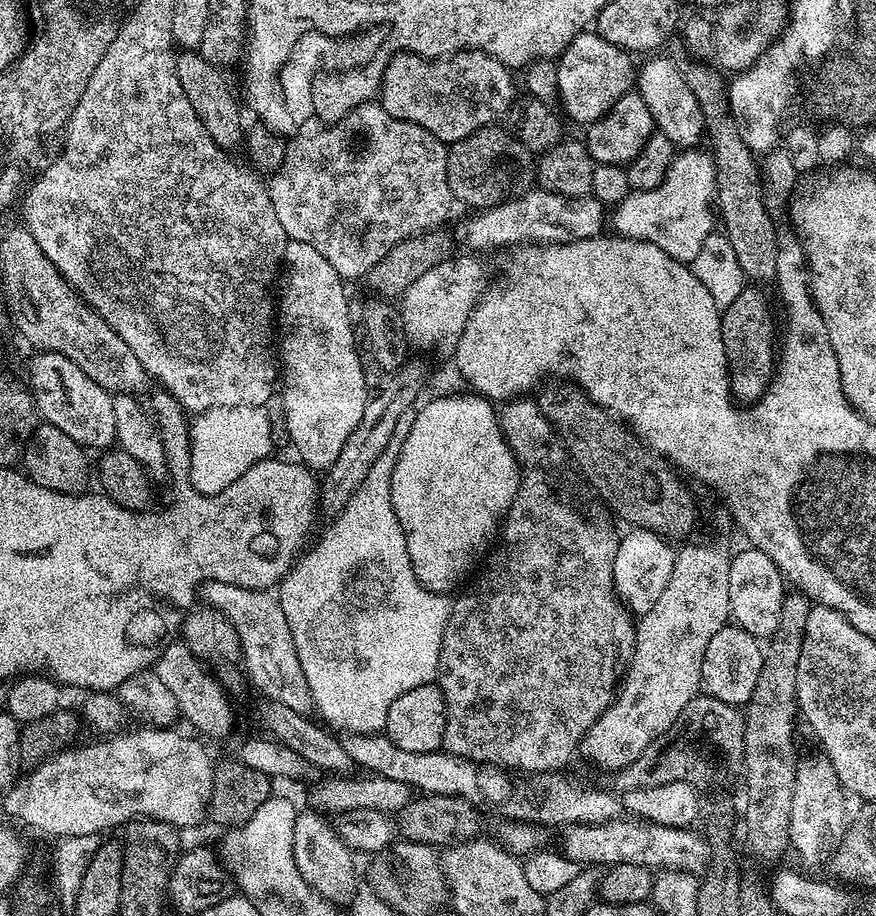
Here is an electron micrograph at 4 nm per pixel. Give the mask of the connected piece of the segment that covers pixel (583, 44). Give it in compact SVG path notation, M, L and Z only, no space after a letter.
M592 30L580 32L565 46L558 57L558 100L564 103L564 112L581 126L593 124L622 94L626 94L634 84L633 57L617 44L603 40Z

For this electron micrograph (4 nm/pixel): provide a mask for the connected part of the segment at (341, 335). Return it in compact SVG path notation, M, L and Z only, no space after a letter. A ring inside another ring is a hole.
M289 240L284 251L284 264L288 281L283 281L278 296L278 360L282 365L282 407L286 414L286 426L290 426L291 447L301 461L313 470L327 470L338 458L351 431L362 418L364 405L370 392L364 389L364 368L356 353L356 340L352 337L352 316L348 313L348 296L344 293L345 281L314 250L301 240Z

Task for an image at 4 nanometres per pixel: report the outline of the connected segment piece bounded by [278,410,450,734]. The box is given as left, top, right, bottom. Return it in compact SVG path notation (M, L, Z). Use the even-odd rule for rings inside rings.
M409 410L398 418L393 437L362 484L321 534L316 548L309 547L297 559L278 588L315 711L320 711L333 729L344 732L383 733L394 698L414 690L414 686L433 683L440 670L440 647L448 625L450 600L447 595L432 592L416 576L392 501L394 466L415 417L416 412Z

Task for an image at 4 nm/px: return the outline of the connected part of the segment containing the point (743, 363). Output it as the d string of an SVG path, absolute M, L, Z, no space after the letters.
M744 287L732 302L722 308L720 313L720 337L728 359L730 395L733 401L741 405L748 404L747 406L755 405L756 401L767 392L778 364L777 357L774 355L778 348L778 332L776 336L772 308L768 305L767 298L756 288L759 287Z

